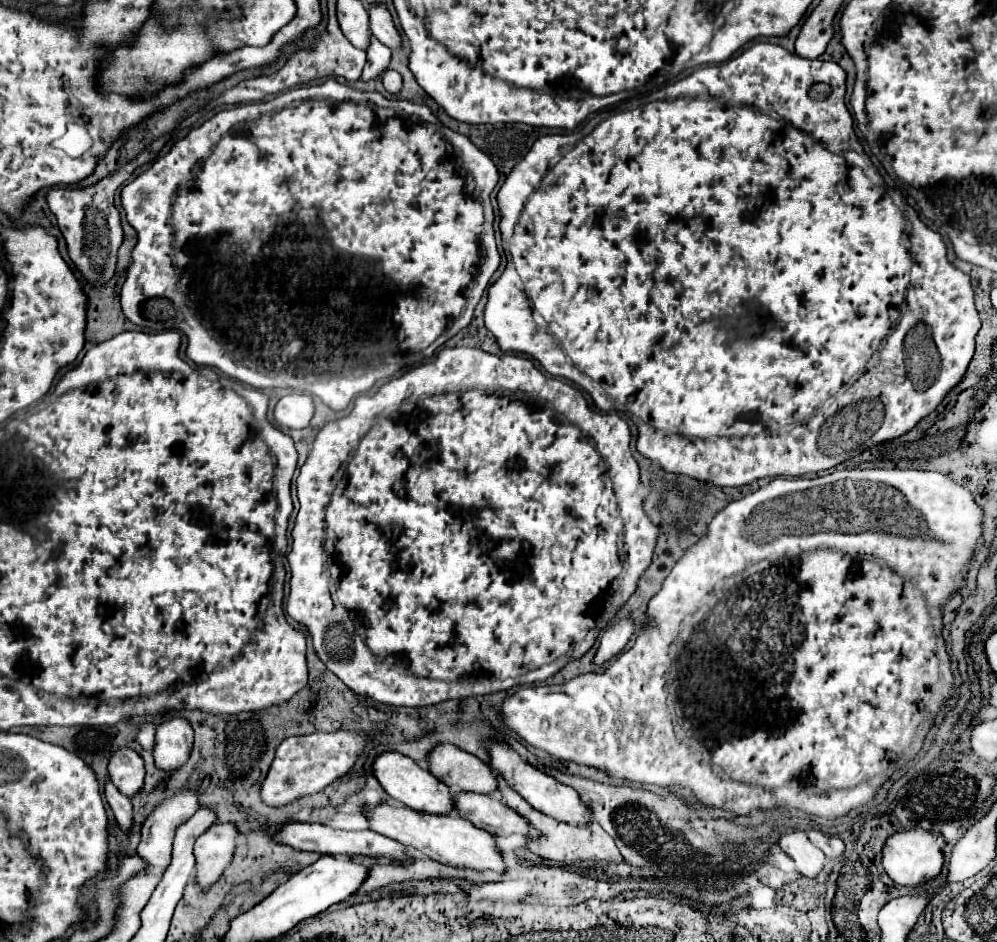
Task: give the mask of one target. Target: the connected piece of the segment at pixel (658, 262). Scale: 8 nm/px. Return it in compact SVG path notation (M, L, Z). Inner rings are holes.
M757 42L757 44L753 44L753 46L751 46L751 48L747 48L747 50L743 50L743 52L741 52L741 54L739 54L739 56L735 56L735 58L731 58L731 60L727 60L727 62L723 62L723 64L719 64L719 66L705 66L705 68L699 68L699 70L695 70L695 72L693 72L693 74L691 74L691 76L687 76L687 78L685 78L685 80L681 80L681 82L677 82L677 84L673 84L673 86L667 86L667 87L663 87L663 88L661 88L661 89L660 89L660 90L658 90L658 91L655 91L655 92L653 92L653 93L651 93L651 94L650 94L650 95L648 95L648 96L645 96L645 97L644 97L644 98L643 98L643 102L642 102L642 98L633 98L633 99L630 99L630 100L628 100L628 101L627 101L627 103L630 103L630 104L629 104L629 105L630 105L630 106L629 106L629 107L627 107L627 108L626 108L626 109L621 109L621 112L619 112L619 111L617 111L617 109L616 109L616 110L615 110L615 111L612 111L612 112L611 112L611 116L610 116L610 115L609 115L609 118L605 118L605 120L603 120L603 122L599 122L599 124L597 124L597 126L595 126L595 128L593 128L593 132L591 132L591 134L589 134L589 136L585 136L585 138L584 138L584 139L583 139L583 140L581 140L581 134L579 134L579 132L573 132L573 134L551 134L551 136L541 136L541 138L537 138L537 142L535 142L535 144L533 144L533 148L531 148L531 150L529 150L529 154L527 154L527 156L525 156L525 158L523 158L523 160L521 160L521 162L519 162L519 164L517 164L517 166L515 166L515 168L513 168L513 172L511 172L511 174L509 174L509 176L507 176L507 180L505 180L505 184L503 184L503 186L501 186L501 190L499 190L499 194L497 194L497 200L499 200L499 210L501 210L501 216L503 216L503 218L501 218L501 224L499 224L499 228L501 228L501 236L502 236L502 239L503 239L503 240L502 240L502 246L503 246L503 248L504 248L504 250L505 250L505 254L506 254L506 257L507 257L507 266L506 266L506 268L505 268L505 270L504 270L504 272L503 272L503 274L502 274L502 275L501 275L501 276L500 276L500 278L499 278L499 279L498 279L498 280L497 280L497 281L496 281L496 282L495 282L495 283L494 283L494 284L493 284L493 285L491 285L491 286L490 286L490 288L489 288L489 290L488 290L488 301L487 301L487 306L485 306L485 310L484 310L484 323L485 323L485 326L487 326L487 330L489 330L489 332L491 332L491 334L493 334L493 336L495 336L495 338L497 338L497 342L499 342L499 346L501 346L501 350L511 350L511 352L521 352L521 354L527 354L527 356L531 356L531 358L533 358L533 360L537 360L537 362L539 362L539 364L541 364L541 366L543 366L543 368L545 368L545 370L547 370L547 372L549 372L549 374L551 374L551 376L559 376L559 378L567 378L567 380L571 380L571 382L573 382L573 384L577 384L577 386L581 386L581 388L583 388L583 390L587 390L587 392L589 392L589 396L591 396L591 398L593 398L593 404L595 404L595 406L597 406L597 408L599 408L599 410L600 410L600 411L602 411L602 412L610 412L610 411L612 411L612 410L615 410L615 411L617 411L617 412L623 412L623 413L625 413L625 415L626 415L626 416L627 416L627 417L628 417L628 418L637 418L637 420L639 420L639 422L641 422L641 426L639 426L639 428L637 428L637 432L639 432L639 434L637 434L637 450L639 450L639 452L641 452L641 454L643 454L643 456L645 456L645 458L649 458L649 460L653 460L653 462L655 462L655 464L659 464L659 466L661 466L661 468L665 468L665 470L667 470L667 472L673 472L673 474L687 474L687 476L693 476L693 478L697 478L697 480L703 480L703 482L713 482L713 484L717 484L717 486L743 486L743 484L751 484L751 482L753 482L753 480L757 480L757 478L765 478L765 476L803 476L803 474L813 474L813 472L819 472L819 470L827 470L827 468L833 468L833 466L835 466L835 464L839 464L839 462L843 462L843 460L847 460L847 458L851 458L851 456L853 456L853 454L857 454L857 452L861 452L861 450L865 450L865 448L869 448L869 446L873 446L873 444L881 444L881 442L887 442L887 440L895 440L895 438L899 438L899 436L903 436L903 434L905 434L905 432L909 432L909 430L911 430L911 428L913 428L913 426L915 426L915 424L917 424L917 422L919 422L919 420L921 420L921 418L925 418L925 416L927 416L927 414L929 414L929 412L933 412L933 410L935 410L935 408L937 408L937 404L939 404L939 402L941 402L941 400L943 400L943 398L945 398L945 394L947 394L947 392L949 392L949 390L951 390L951 388L953 388L953 386L955 386L955 384L957 384L957 382L959 382L959 380L961 380L961 376L963 376L963 374L965 374L965 370L967 370L967 364L969 364L969 362L971 362L971 359L972 359L972 358L973 358L973 352L975 352L975 334L977 334L977 332L979 332L979 328L981 328L981 322L979 322L979 314L977 314L977 309L976 309L976 306L975 306L975 299L974 299L974 291L973 291L973 288L971 288L971 284L969 284L969 276L967 276L967 274L963 274L963 272L961 272L961 270L957 270L957 268L955 268L955 266L951 266L951 264L949 264L949 262L947 262L947 258L945 258L945 244L943 244L943 238L941 238L941 236L939 236L939 234L937 234L937 232L933 232L933 230L931 230L931 228L927 228L927 226L925 226L925 224L923 224L923 222L921 222L921 219L920 219L920 217L919 217L919 214L918 214L918 213L917 213L917 212L916 212L916 211L915 211L915 209L914 209L914 208L912 208L912 207L911 207L911 206L910 206L910 205L909 205L909 204L908 204L908 203L907 203L907 201L906 201L906 198L905 198L905 197L904 197L904 196L903 196L903 195L902 195L902 193L900 193L900 192L901 192L901 191L900 191L900 190L898 190L898 189L896 189L896 188L891 188L891 187L888 187L888 186L886 186L886 185L885 185L885 183L884 183L884 180L883 180L883 181L882 181L882 178L881 178L881 179L880 179L880 180L879 180L879 181L878 181L878 178L879 178L879 175L878 175L878 176L872 176L872 174L879 174L879 172L878 172L878 171L877 171L877 169L876 169L876 168L875 168L875 167L874 167L874 166L873 166L873 164L872 164L872 162L871 162L871 161L870 161L870 160L869 160L869 157L868 157L868 156L867 156L867 155L866 155L866 154L865 154L865 152L863 152L863 151L864 151L864 150L863 150L863 148L862 148L862 145L861 145L861 143L860 143L860 141L859 141L859 140L858 140L858 138L855 138L855 132L853 132L853 118L851 118L851 114L849 114L849 110L847 110L847 106L845 106L845 70L843 70L843 68L841 68L841 66L839 66L839 64L835 64L835 62L821 62L821 60L805 60L805 58L801 58L801 56L797 56L797 54L791 54L791 52L787 52L787 50L785 50L785 48L781 48L781 46L775 46L775 44L767 44L767 42ZM623 128L625 128L625 130L631 130L631 140L627 140L627 138L619 138L619 130L623 130ZM510 241L511 241L511 242L513 242L513 263L508 263L508 261L510 261L510 258L511 258L511 254L510 254L510 252L509 252L509 246L510 246ZM909 248L911 248L911 255L912 255L912 261L913 261L913 266L912 266L912 268L911 268L911 272L910 272L910 276L911 276L911 279L912 279L912 284L911 284L911 286L909 286L909 287L908 287L908 294L907 294L907 298L905 298L905 300L906 300L906 303L907 303L907 310L906 310L906 311L905 311L905 312L904 312L904 313L903 313L903 314L902 314L902 315L901 315L901 317L900 317L900 320L899 320L899 324L897 324L897 326L893 326L893 324L895 324L895 320L897 320L897 318L899 318L899 312L897 312L897 310L899 310L899 304L901 304L901 302L903 302L903 296L905 296L905 288L907 288L907 280L909 280L909 276L907 276L907 274L909 274L909 260L911 260L911 256L909 256ZM919 322L921 322L921 324L925 324L925 326L927 326L927 332L929 332L929 334L931 334L931 340L933 340L933 344L935 344L935 350L937 350L937 354L939 354L939 358L941 358L941 364L939 364L939 376L937 376L937 354L935 354L935 352L931 352L931 354L929 354L929 352L927 352L927 364L923 364L923 360L921 360L921 362L917 362L917 364L915 364L915 366L913 366L913 368L911 368L911 370L909 370L909 374L907 374L907 368L905 368L905 356L907 356L907 350L905 350L905 336L907 336L907 332L911 332L911 330L913 330L913 328L915 328L915 326L917 326L917 324L919 324ZM873 354L875 354L875 364L873 364L873 368L871 368L871 370L861 370L861 374L859 374L859 376L857 376L857 378L853 378L853 381L852 381L852 379L851 379L851 380L850 380L850 381L848 381L848 382L847 382L847 380L849 380L849 378L851 378L851 376L853 376L853 374L855 374L855 372L857 372L857 370L859 370L859 368L863 368L863 366L865 366L865 364L867 364L867 360L869 360L869 358L871 358L871 356L873 356ZM685 440L715 440L715 442L705 442L705 444L693 444L693 442L685 442Z

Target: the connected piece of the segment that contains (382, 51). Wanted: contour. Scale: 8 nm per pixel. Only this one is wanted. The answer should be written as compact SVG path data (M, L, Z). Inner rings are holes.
M371 36L371 42L367 46L367 64L363 68L363 80L373 80L377 78L381 72L387 70L387 64L391 60L391 50L381 44L375 36Z

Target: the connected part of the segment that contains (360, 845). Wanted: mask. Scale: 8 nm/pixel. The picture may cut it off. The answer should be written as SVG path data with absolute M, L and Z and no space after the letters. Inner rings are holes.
M285 824L281 830L273 834L273 840L283 846L291 846L295 850L313 850L321 854L343 854L343 856L367 856L367 858L389 858L389 860L405 860L403 846L383 834L373 830L335 830L321 824Z

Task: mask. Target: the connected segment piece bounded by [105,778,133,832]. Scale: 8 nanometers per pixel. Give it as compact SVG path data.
M105 782L105 798L117 818L117 824L127 832L131 828L131 818L133 818L133 812L131 812L131 800L125 798L125 794L121 794L117 790L117 786L113 786L113 782Z

